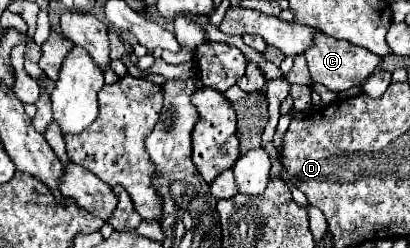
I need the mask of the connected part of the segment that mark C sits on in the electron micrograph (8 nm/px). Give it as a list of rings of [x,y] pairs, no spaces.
[[[318,32],[314,38],[314,46],[304,52],[308,68],[310,68],[310,78],[314,84],[322,84],[332,92],[342,92],[352,86],[364,84],[366,78],[376,70],[380,56],[368,52],[366,48],[360,48],[348,40],[338,40],[328,34]]]

